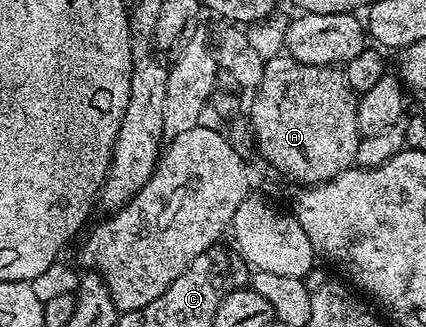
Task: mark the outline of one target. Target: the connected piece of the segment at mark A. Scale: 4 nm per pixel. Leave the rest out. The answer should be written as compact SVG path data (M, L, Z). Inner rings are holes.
M286 54L277 55L268 59L262 65L263 81L259 87L254 89L251 100L251 128L255 131L255 144L259 147L259 152L276 168L279 172L284 172L291 180L296 180L299 186L314 186L316 184L325 184L328 180L335 179L336 176L346 172L348 168L355 164L355 155L357 146L361 139L361 133L357 122L357 112L359 110L360 97L351 89L349 78L342 67L326 64L325 66L313 66L305 62L297 62L292 56Z

